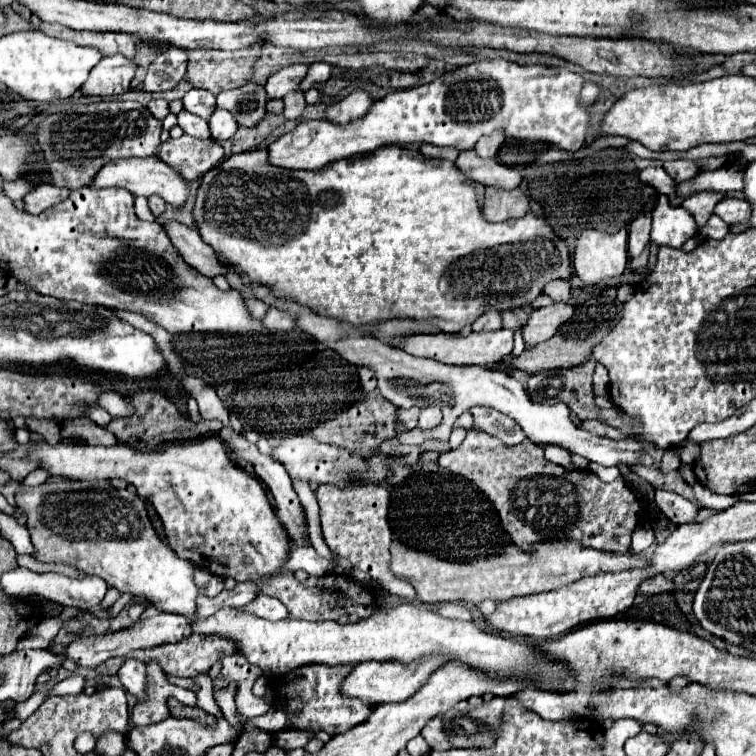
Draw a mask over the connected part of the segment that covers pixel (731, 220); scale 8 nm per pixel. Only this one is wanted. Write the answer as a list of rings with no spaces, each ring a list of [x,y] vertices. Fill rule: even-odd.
[[[726,197],[722,199],[714,213],[726,223],[726,225],[734,225],[734,223],[746,223],[752,215],[752,207],[746,199],[736,199],[736,197]]]

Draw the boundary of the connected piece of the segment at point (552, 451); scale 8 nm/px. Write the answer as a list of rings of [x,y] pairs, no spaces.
[[[546,445],[544,451],[546,451],[546,459],[548,459],[548,461],[552,461],[552,463],[556,463],[556,465],[562,465],[562,467],[566,467],[566,469],[574,469],[572,463],[570,463],[570,453],[568,453],[566,449],[560,449],[560,447],[556,447],[556,445]]]

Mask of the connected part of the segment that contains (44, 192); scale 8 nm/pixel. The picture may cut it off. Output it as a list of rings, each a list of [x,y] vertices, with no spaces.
[[[50,183],[38,185],[34,191],[30,191],[24,197],[24,211],[32,213],[32,215],[38,215],[38,213],[46,211],[48,207],[64,201],[68,197],[68,193],[70,191],[66,187],[54,187]]]

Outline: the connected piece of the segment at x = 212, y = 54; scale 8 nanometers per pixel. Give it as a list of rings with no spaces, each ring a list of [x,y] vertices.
[[[262,41],[254,43],[248,49],[240,49],[240,51],[214,51],[214,49],[186,49],[188,55],[188,69],[186,69],[186,77],[192,83],[192,87],[198,89],[206,89],[212,95],[218,95],[220,91],[226,89],[238,89],[242,85],[246,85],[252,79],[254,73],[254,63],[258,61],[258,51],[262,49]]]

